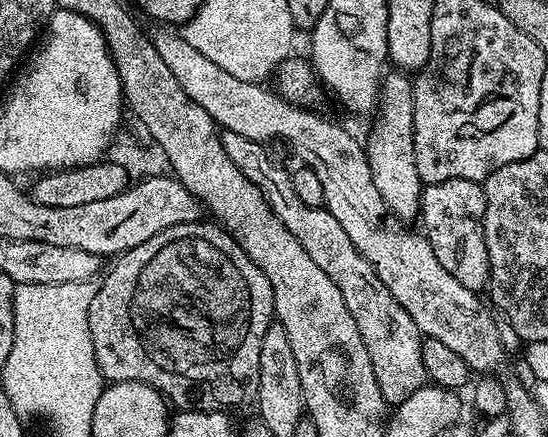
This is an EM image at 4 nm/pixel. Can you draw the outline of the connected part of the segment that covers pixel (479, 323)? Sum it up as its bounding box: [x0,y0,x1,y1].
[152,31,508,373]

